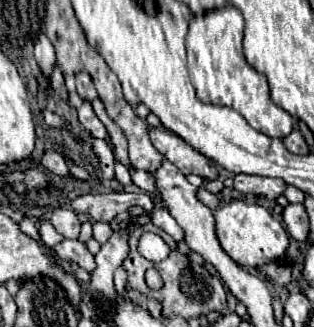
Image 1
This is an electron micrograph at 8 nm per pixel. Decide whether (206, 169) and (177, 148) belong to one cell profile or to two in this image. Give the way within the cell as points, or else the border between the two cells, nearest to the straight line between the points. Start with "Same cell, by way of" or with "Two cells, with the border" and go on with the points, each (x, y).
Same cell, by way of (193, 158)

